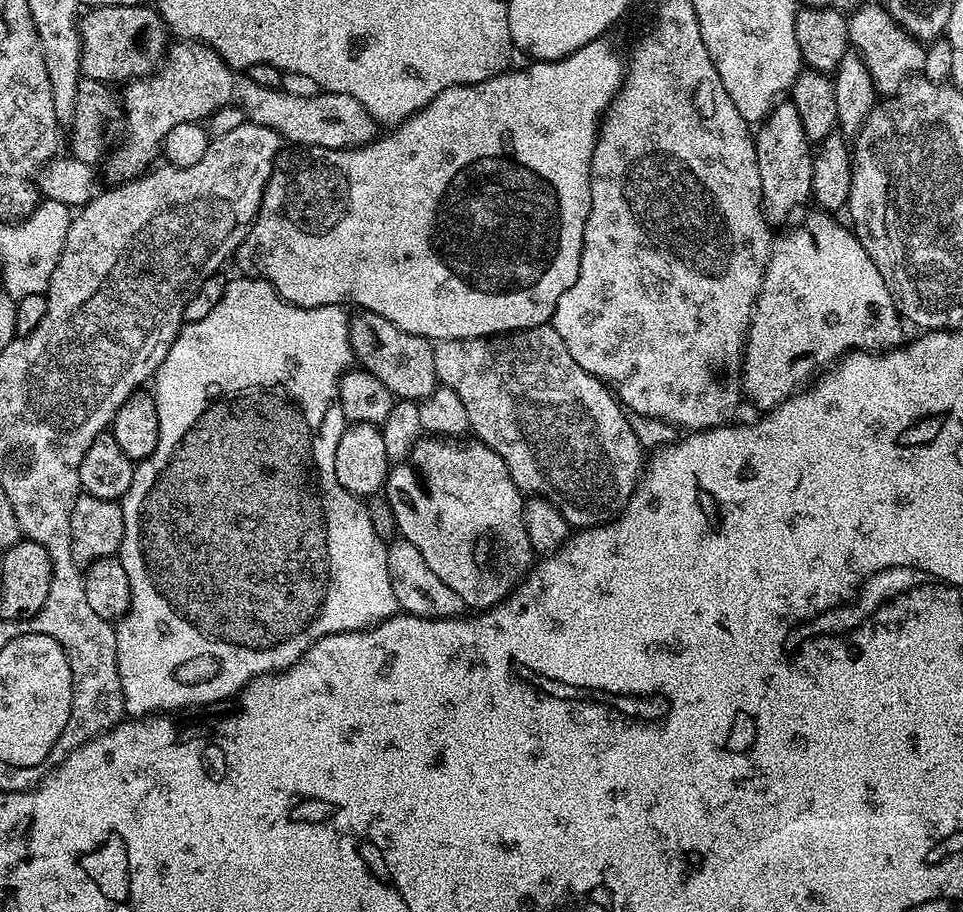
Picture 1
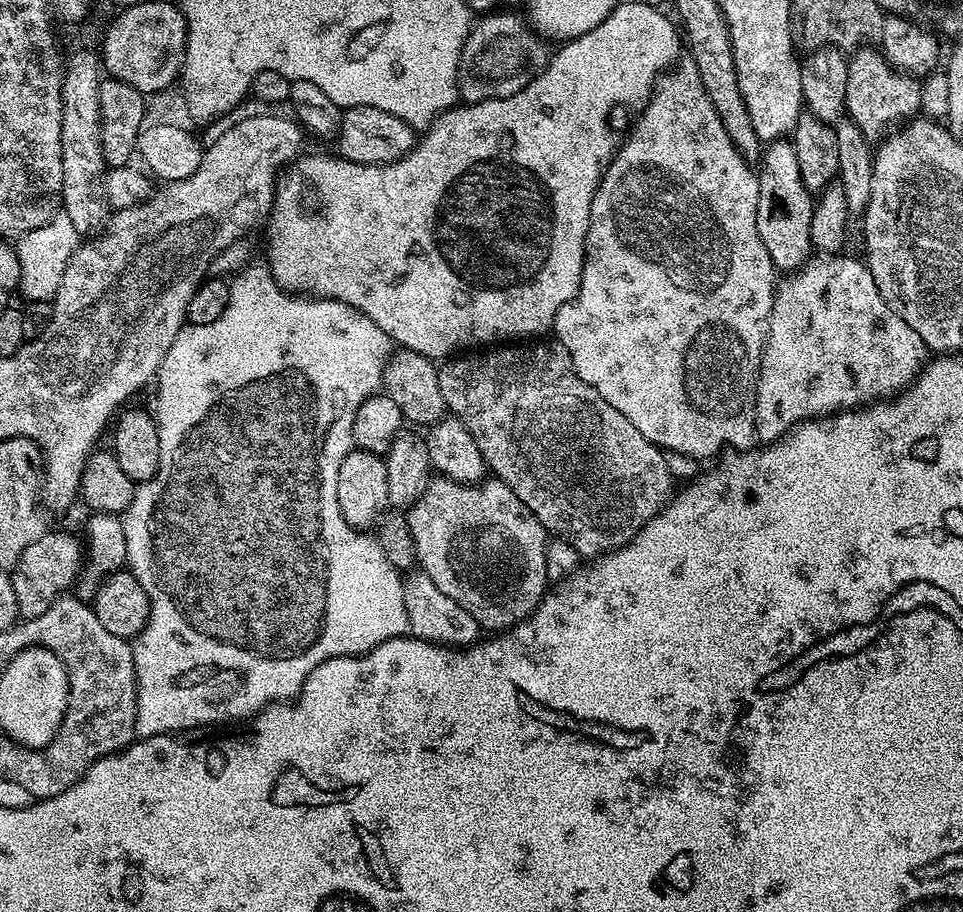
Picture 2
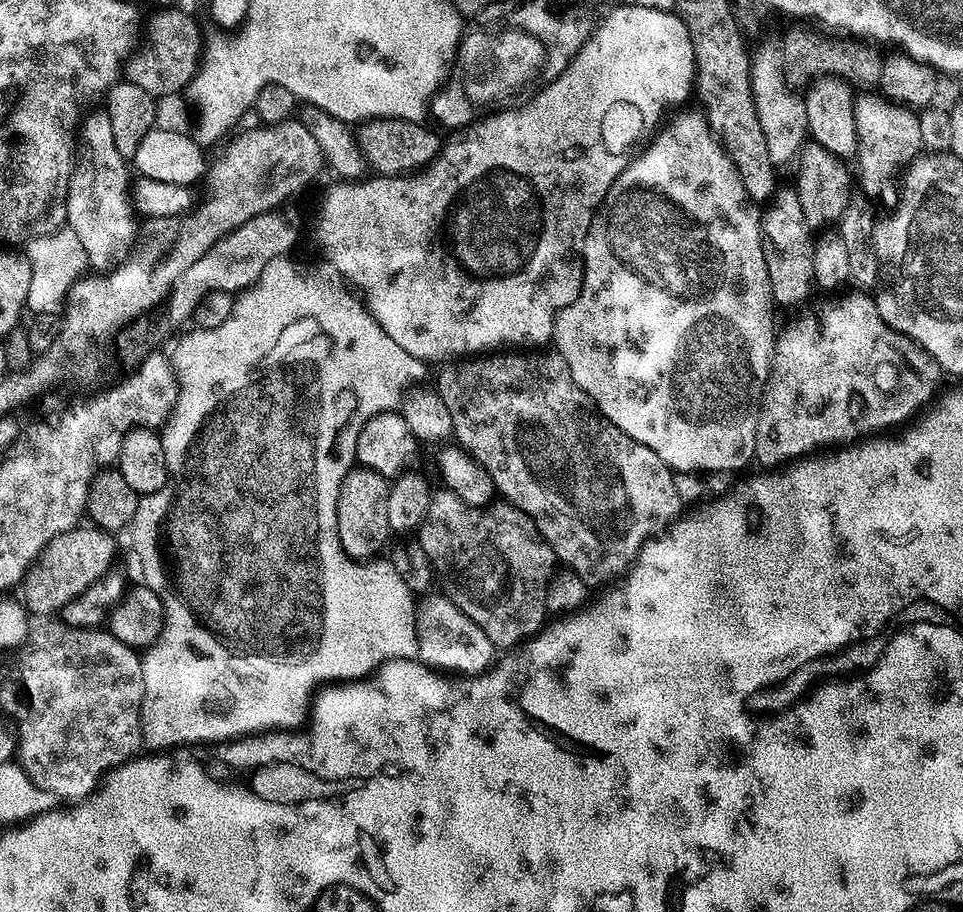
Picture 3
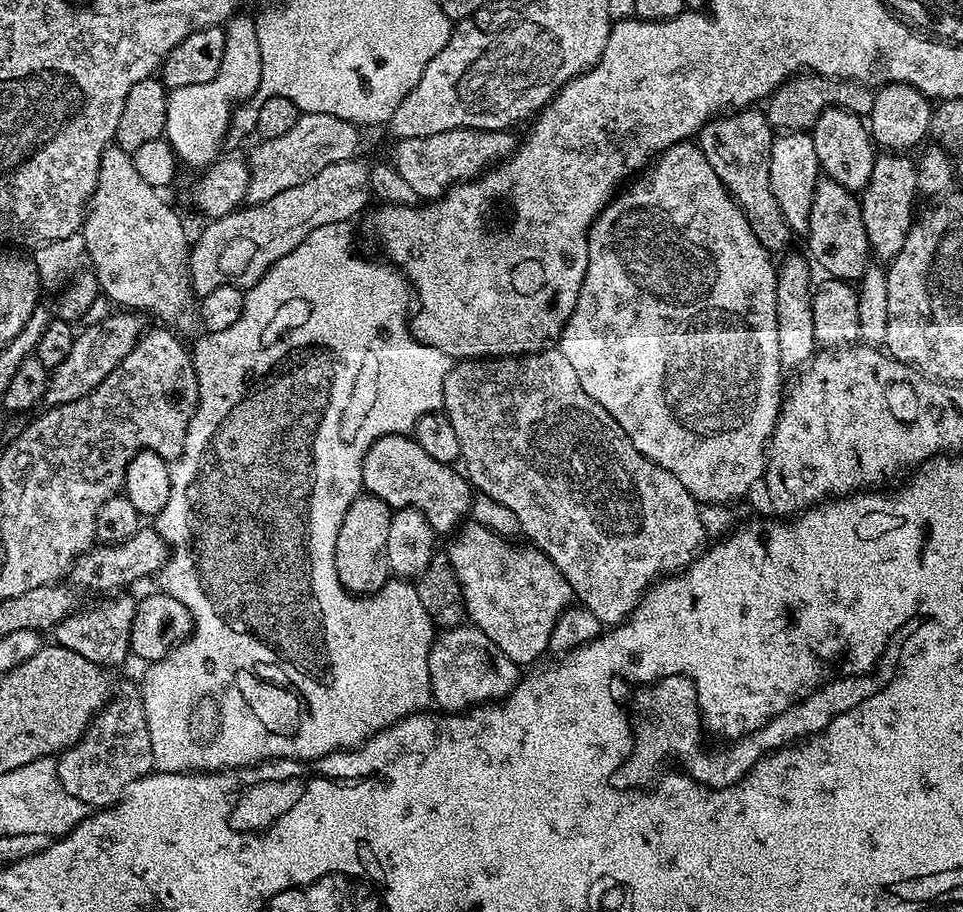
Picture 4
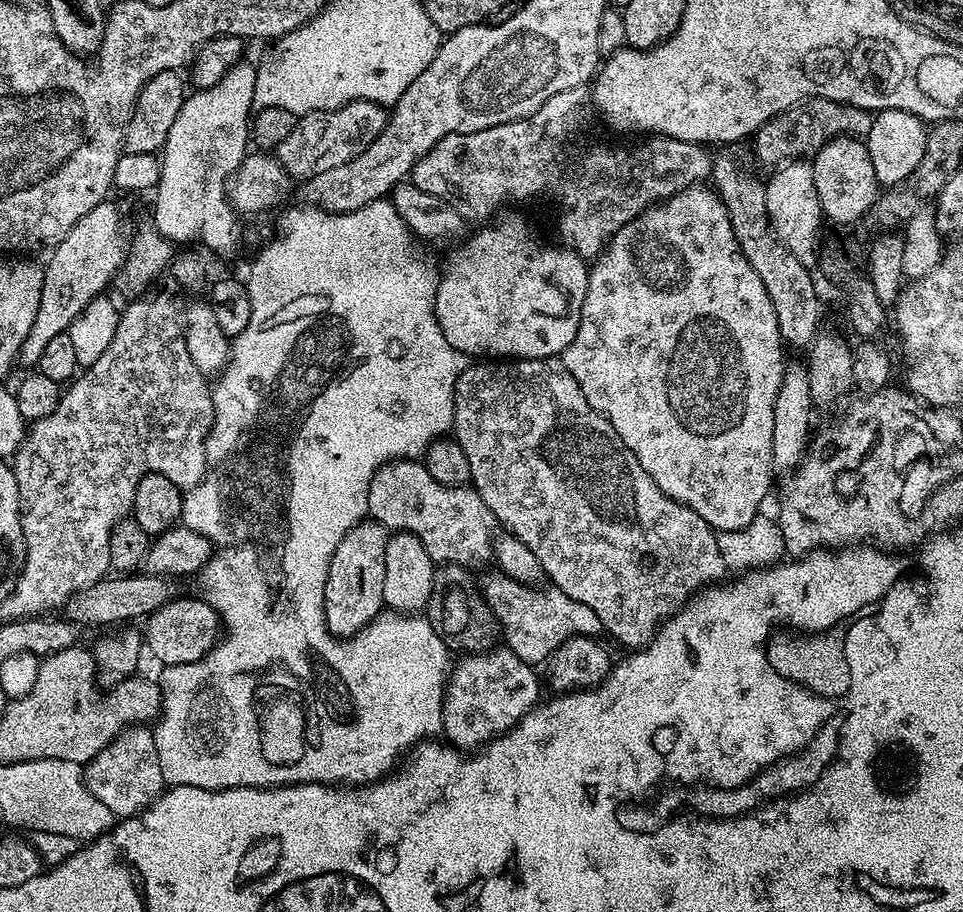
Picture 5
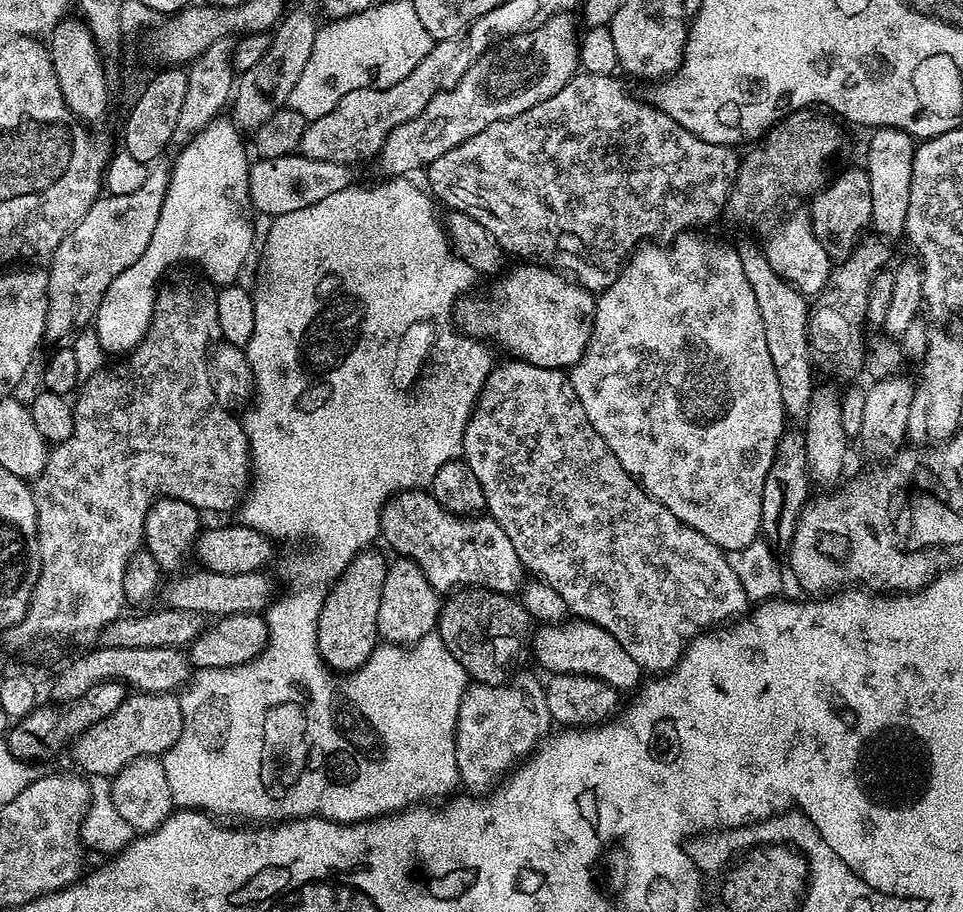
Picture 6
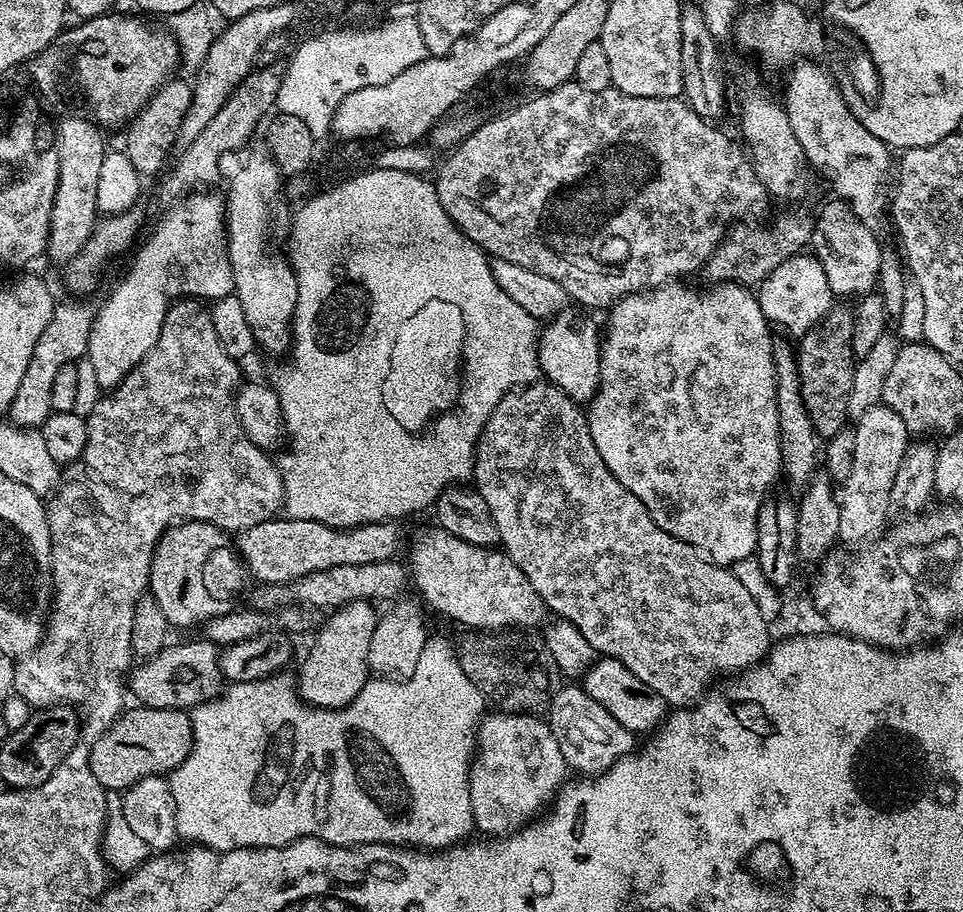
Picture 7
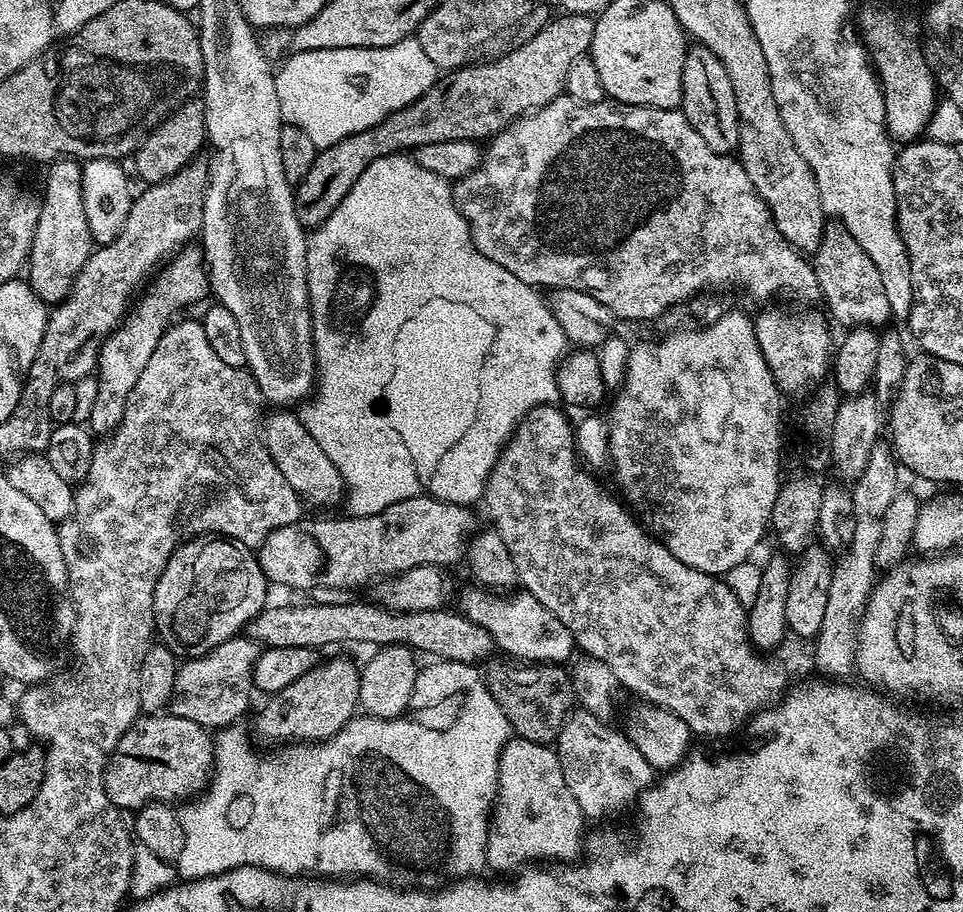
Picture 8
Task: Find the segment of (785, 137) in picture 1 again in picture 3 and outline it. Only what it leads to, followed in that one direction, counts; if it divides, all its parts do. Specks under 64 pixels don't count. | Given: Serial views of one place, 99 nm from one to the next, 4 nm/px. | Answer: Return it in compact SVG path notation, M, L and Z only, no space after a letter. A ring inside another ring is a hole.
M779 189L769 207L770 210L765 211L762 220L762 231L771 252L772 298L779 307L798 306L807 298L811 288L814 288L813 254L816 243L815 236L812 236L814 230L805 216L795 189Z

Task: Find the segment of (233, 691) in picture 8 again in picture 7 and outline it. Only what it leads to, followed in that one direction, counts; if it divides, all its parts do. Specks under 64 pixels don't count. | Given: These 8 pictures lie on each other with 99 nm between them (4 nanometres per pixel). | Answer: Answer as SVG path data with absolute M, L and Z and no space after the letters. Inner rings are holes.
M197 638L180 644L168 644L151 658L143 659L130 671L126 680L129 693L137 699L137 703L154 709L191 710L220 694L222 675L220 672L219 647L209 640Z

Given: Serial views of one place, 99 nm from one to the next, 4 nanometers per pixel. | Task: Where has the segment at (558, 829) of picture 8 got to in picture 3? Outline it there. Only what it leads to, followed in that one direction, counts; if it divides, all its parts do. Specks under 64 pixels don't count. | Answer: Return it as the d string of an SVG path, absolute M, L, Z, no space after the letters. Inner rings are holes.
M428 594L416 606L416 637L418 656L428 667L445 674L460 676L479 676L494 664L494 645L479 626L447 595ZM424 600L424 601L423 601Z

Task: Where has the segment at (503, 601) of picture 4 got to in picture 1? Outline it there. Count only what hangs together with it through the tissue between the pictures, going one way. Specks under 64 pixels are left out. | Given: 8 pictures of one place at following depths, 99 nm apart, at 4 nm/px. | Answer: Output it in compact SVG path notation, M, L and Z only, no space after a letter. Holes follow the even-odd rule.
M475 438L468 439L418 439L412 448L410 462L397 463L389 471L382 492L396 515L397 533L418 546L430 570L434 570L469 609L487 610L502 603L527 576L534 563L534 553L526 534L522 493L514 478L510 478L506 462L502 462L490 446Z

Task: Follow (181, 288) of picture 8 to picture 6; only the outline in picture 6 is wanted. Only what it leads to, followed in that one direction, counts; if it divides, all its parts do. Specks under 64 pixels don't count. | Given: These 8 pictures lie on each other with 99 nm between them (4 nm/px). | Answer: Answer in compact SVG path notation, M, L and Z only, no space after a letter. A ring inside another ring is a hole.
M221 114L211 120L197 136L193 136L187 144L179 149L176 161L171 161L170 186L166 190L166 200L162 202L162 214L158 214L158 226L154 226L154 234L146 245L142 258L134 262L134 266L126 266L114 282L106 290L102 302L96 311L94 329L105 354L121 352L127 354L142 342L148 333L152 321L152 311L156 301L156 293L162 283L163 274L167 268L175 264L197 264L203 275L217 286L235 284L241 278L240 271L252 252L252 239L256 232L252 229L254 209L248 199L248 169L250 159L244 149L241 129L227 115Z

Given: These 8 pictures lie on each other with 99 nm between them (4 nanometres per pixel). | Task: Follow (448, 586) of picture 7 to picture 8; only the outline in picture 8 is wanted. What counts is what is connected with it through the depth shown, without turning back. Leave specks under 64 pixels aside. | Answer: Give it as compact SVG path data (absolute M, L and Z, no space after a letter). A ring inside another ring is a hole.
M473 586L464 592L458 604L459 611L463 612L470 622L478 622L486 634L490 634L493 645L504 652L509 652L509 657L520 662L531 662L532 664L554 664L563 665L563 660L571 661L572 652L577 651L576 639L558 622L534 594L523 590L513 591L511 594L497 594L483 586Z

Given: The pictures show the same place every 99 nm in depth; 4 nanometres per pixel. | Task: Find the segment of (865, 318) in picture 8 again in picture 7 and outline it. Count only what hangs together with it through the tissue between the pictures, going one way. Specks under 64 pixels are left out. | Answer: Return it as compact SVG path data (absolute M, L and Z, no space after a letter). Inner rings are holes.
M832 198L820 213L815 213L810 248L826 270L826 282L833 297L863 298L877 287L882 253L876 235L858 218L858 214L854 214L845 200Z

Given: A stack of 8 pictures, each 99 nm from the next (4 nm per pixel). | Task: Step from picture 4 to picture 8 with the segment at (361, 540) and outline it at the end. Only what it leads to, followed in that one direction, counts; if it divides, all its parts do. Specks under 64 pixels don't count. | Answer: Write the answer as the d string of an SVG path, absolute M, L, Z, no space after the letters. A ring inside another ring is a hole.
M336 656L333 660L317 663L298 682L290 682L286 690L275 693L260 712L256 728L268 740L276 742L315 742L328 740L345 728L361 707L359 698L359 667Z

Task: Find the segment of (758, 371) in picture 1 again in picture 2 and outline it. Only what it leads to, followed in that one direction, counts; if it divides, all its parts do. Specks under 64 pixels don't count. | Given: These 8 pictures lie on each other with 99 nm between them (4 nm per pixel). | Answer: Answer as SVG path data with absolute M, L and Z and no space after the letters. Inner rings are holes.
M813 255L803 267L777 283L772 316L768 320L768 339L764 342L760 377L756 383L754 436L757 441L778 440L805 420L895 398L905 388L911 388L924 365L929 363L930 349L884 301L867 263L848 255Z

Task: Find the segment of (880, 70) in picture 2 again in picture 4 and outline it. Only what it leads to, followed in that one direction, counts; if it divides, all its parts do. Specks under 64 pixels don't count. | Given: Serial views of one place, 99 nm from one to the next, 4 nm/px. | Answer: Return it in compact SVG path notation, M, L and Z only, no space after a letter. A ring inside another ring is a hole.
M880 154L877 155L876 161L872 166L870 182L862 189L862 195L859 197L860 209L862 210L862 222L866 226L868 235L868 245L873 257L876 256L880 262L891 262L902 250L902 242L906 240L906 234L912 228L914 223L914 211L912 212L912 203L918 197L917 189L917 165L913 157L908 154Z

